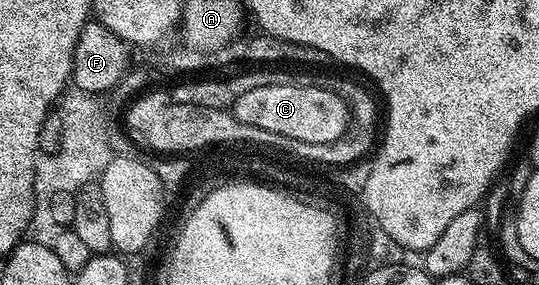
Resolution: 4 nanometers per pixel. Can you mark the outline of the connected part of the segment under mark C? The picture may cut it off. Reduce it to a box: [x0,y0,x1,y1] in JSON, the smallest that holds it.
[230,85,350,145]

